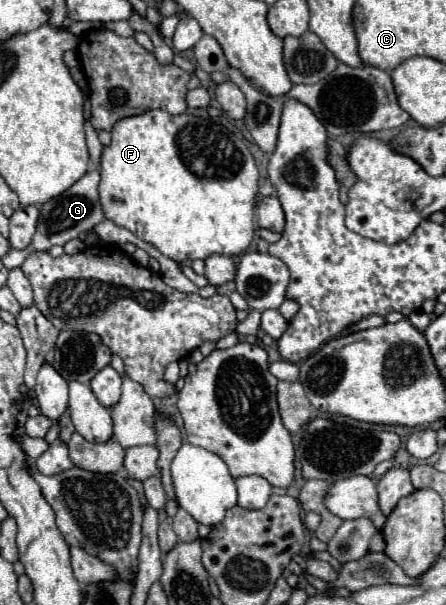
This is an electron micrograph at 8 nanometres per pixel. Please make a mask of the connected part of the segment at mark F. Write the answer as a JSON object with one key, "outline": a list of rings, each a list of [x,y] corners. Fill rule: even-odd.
{"outline":[[[154,109],[154,111],[146,111],[142,115],[132,115],[130,119],[120,119],[114,127],[112,127],[112,143],[104,147],[102,151],[102,159],[100,159],[100,185],[98,185],[98,195],[100,195],[100,203],[102,203],[102,213],[106,219],[110,219],[112,223],[118,223],[120,227],[126,227],[128,231],[132,231],[134,235],[138,235],[142,241],[154,245],[162,255],[174,259],[174,261],[186,261],[186,259],[206,259],[212,253],[220,253],[220,255],[240,255],[254,237],[254,199],[258,193],[258,167],[254,163],[254,157],[250,153],[250,149],[246,147],[244,139],[232,131],[228,131],[226,127],[222,127],[220,123],[214,123],[212,119],[202,119],[196,115],[170,115],[168,111],[162,109]],[[194,159],[202,159],[202,167],[192,167],[190,163]]]}

